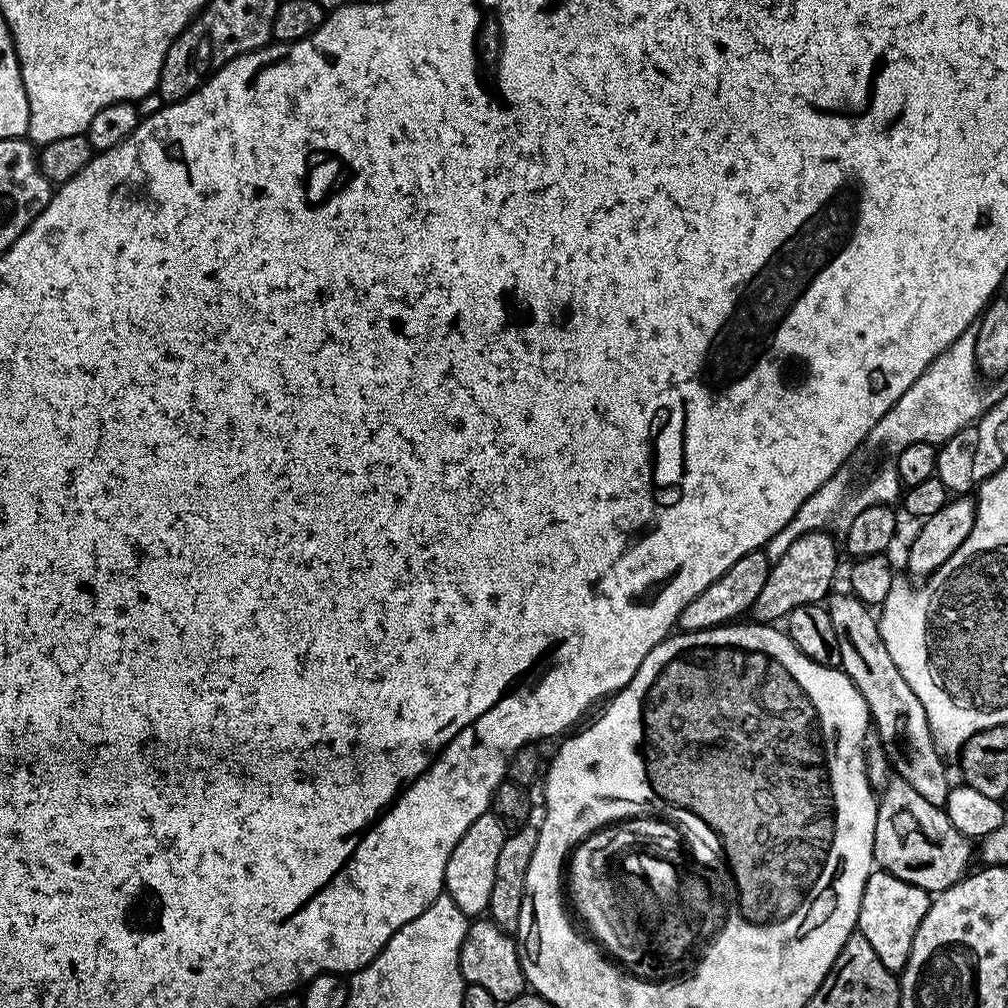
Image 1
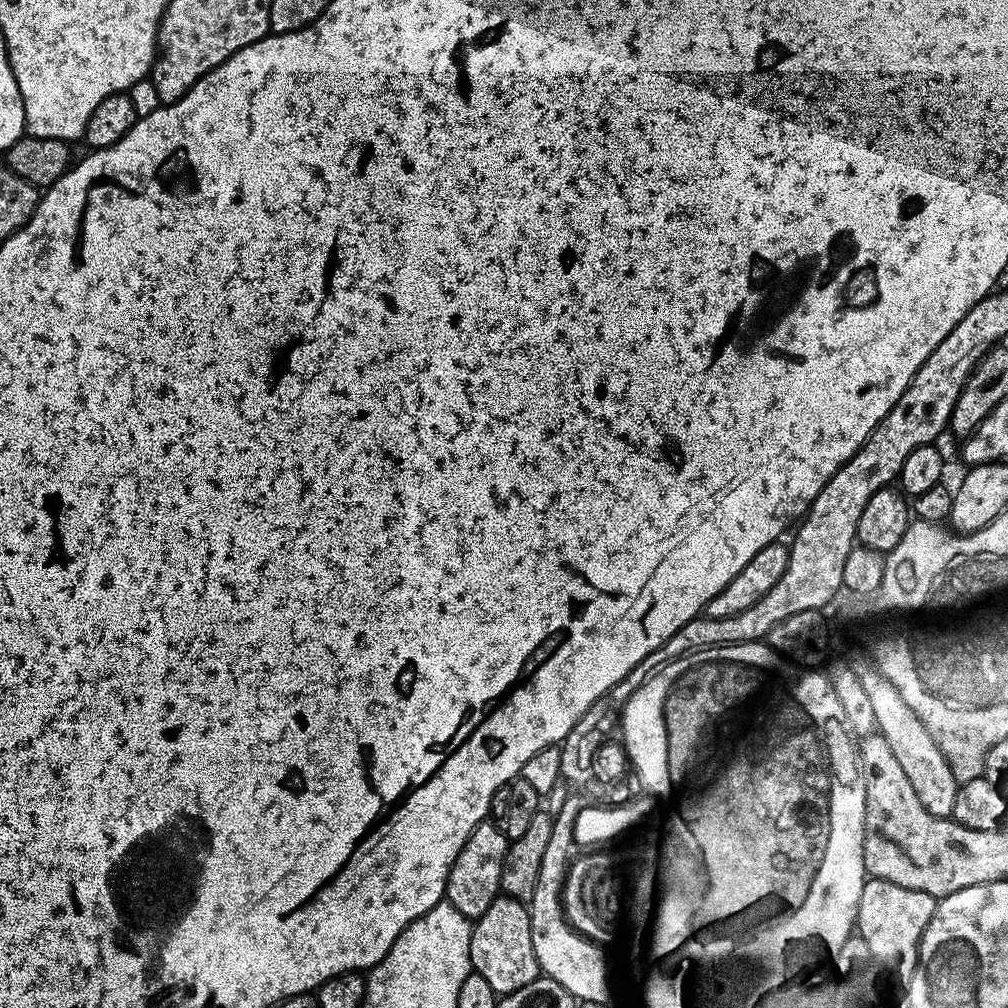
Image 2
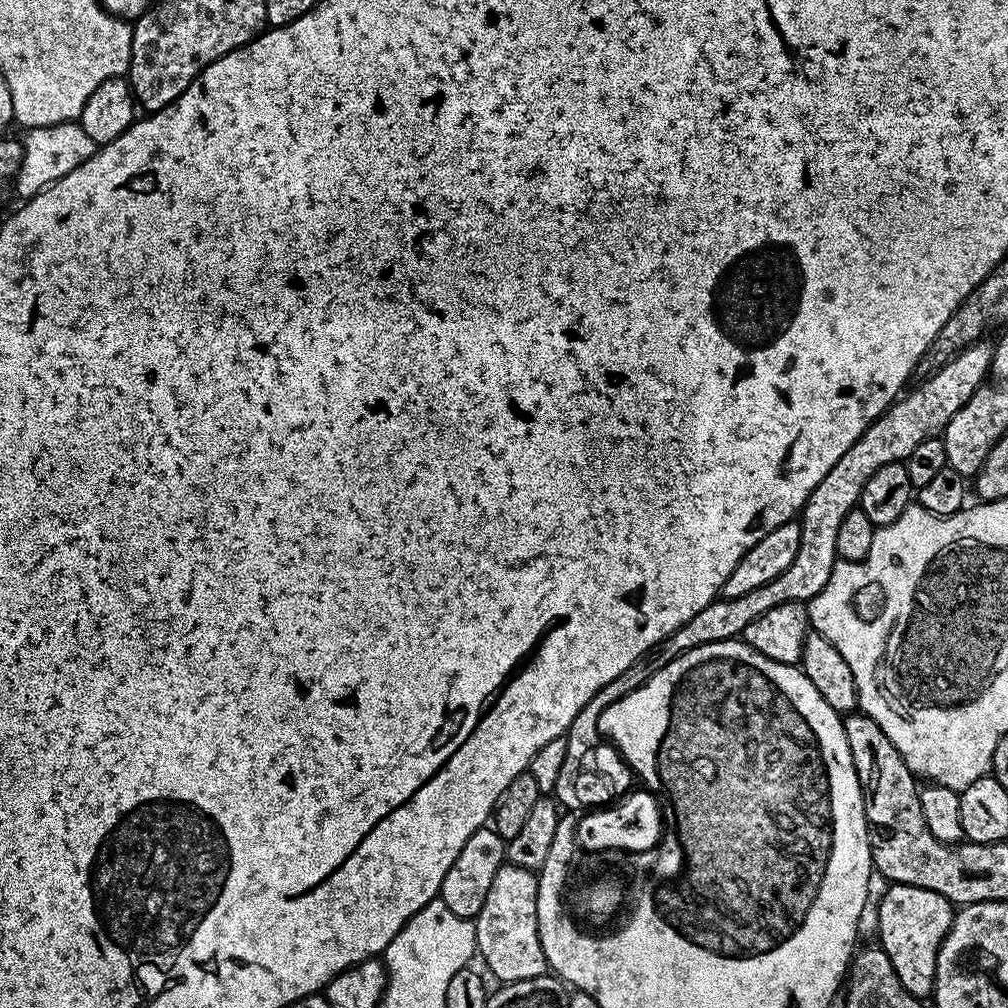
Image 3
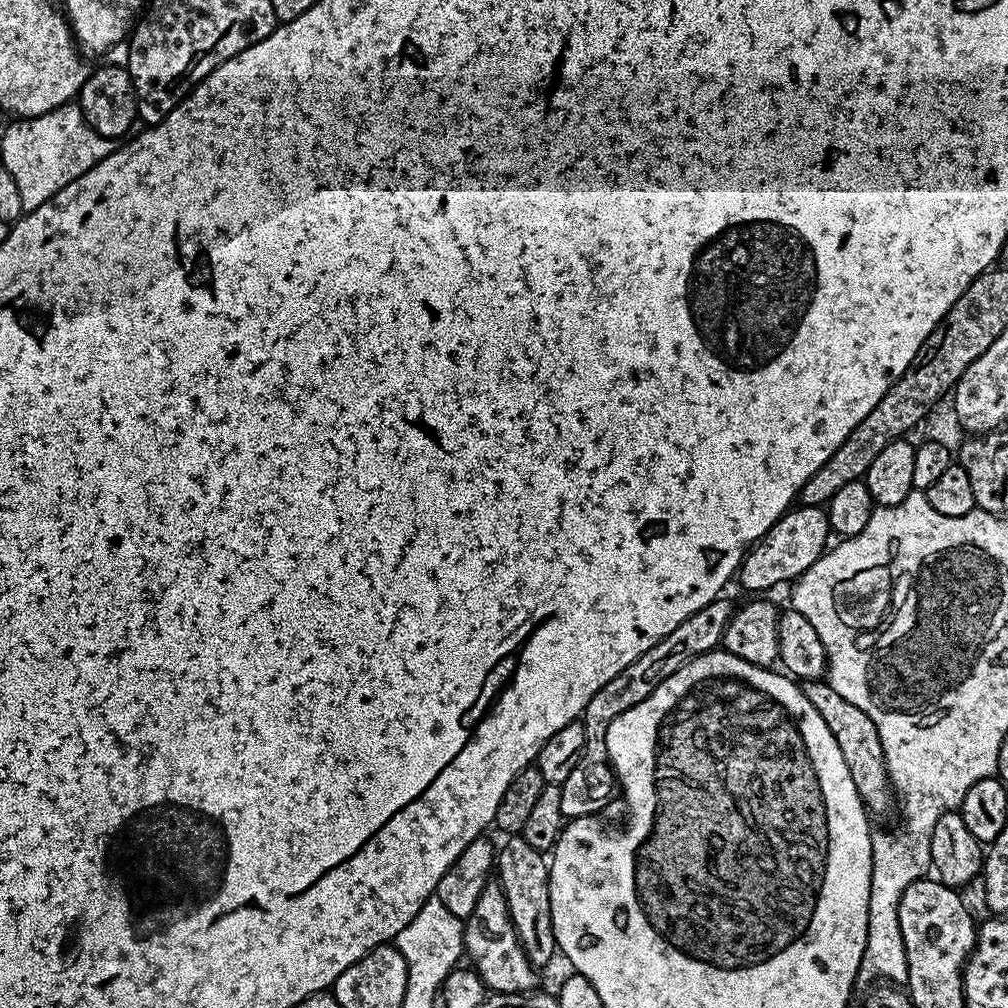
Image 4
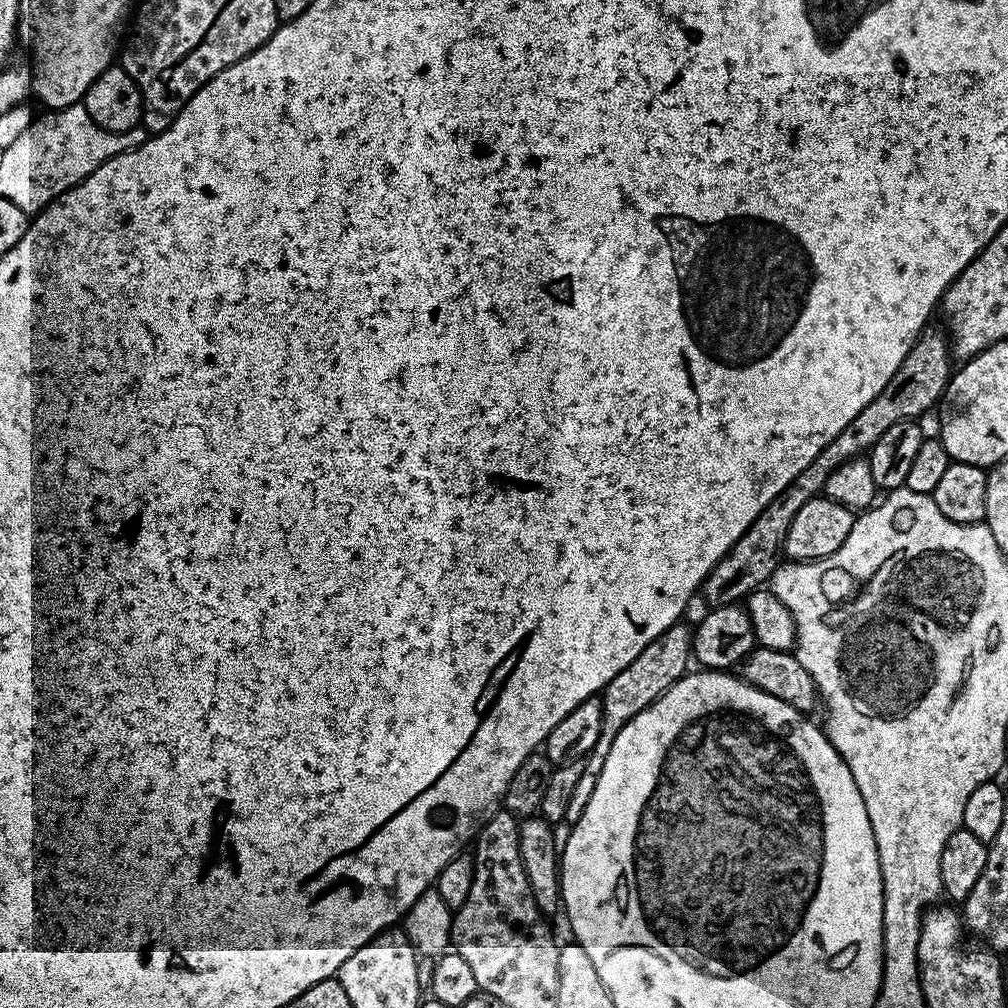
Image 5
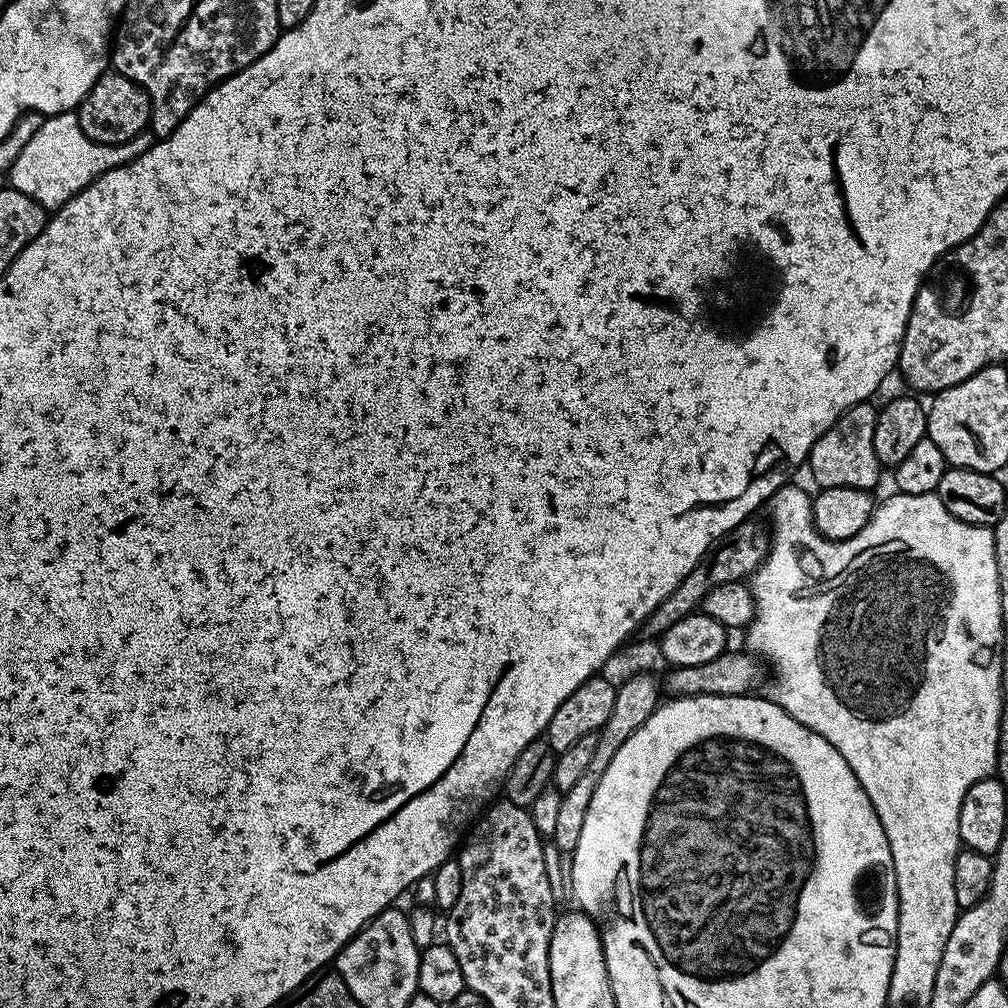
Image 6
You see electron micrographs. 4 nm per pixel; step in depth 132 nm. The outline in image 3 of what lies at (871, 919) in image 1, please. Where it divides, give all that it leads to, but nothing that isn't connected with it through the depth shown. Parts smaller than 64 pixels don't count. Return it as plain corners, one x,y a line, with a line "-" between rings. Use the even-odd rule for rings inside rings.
889,883
887,887
880,900
880,908
875,909
879,947
890,958
900,985
909,994
921,998
931,997
936,977
936,955
952,925
954,905
934,890
909,884

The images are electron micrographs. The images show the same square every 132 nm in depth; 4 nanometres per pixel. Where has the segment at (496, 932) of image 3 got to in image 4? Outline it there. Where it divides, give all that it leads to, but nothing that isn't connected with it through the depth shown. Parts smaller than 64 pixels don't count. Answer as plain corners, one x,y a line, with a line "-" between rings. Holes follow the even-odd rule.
512,834
496,853
495,875
506,898
514,930
529,962
537,969
543,970
557,955
558,949
554,938
554,926
550,918
550,886
548,885
548,865
545,853
534,850
522,834

